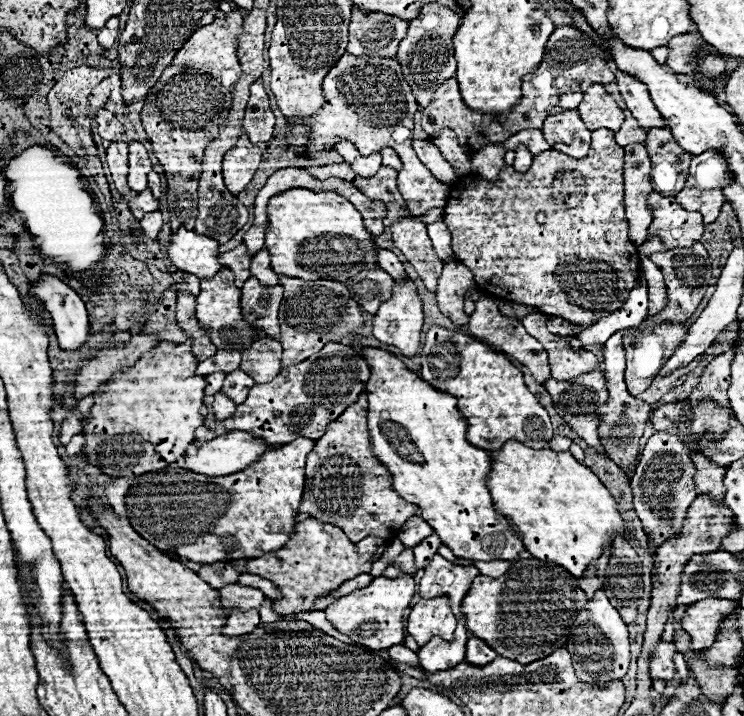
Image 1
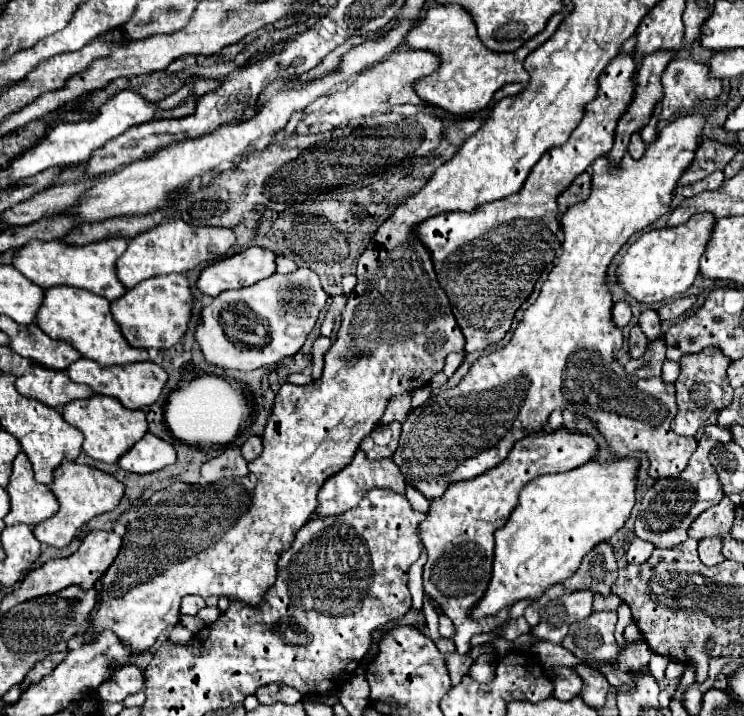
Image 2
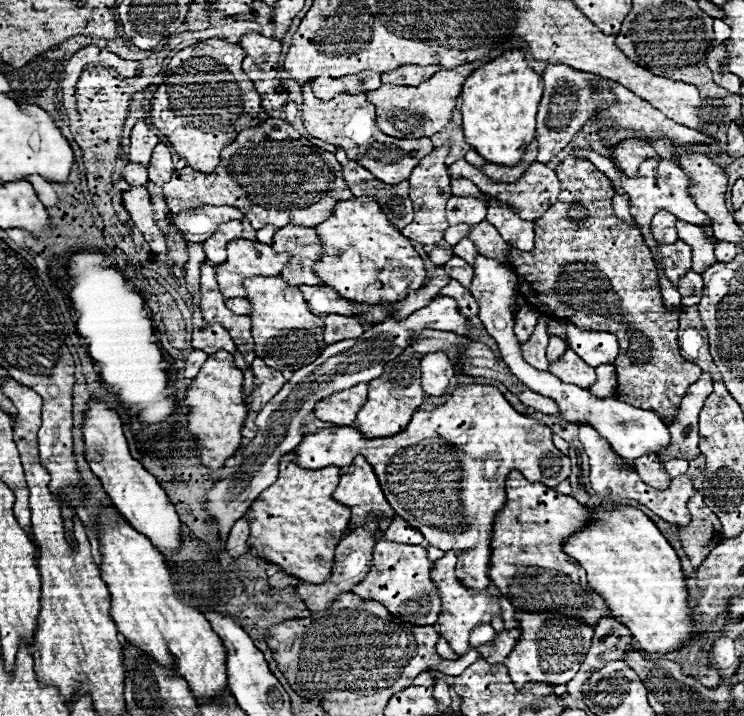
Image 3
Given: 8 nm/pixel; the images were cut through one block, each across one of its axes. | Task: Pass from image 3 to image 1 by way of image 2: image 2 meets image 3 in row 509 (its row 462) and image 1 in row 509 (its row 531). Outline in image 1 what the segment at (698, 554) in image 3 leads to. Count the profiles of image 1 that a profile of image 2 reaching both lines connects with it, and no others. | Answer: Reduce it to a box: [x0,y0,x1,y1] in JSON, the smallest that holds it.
[630,432,696,548]

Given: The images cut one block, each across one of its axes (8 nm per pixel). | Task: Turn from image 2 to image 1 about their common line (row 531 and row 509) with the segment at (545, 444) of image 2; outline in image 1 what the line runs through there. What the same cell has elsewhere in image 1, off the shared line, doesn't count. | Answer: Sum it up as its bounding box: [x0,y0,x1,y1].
[364,348,526,560]

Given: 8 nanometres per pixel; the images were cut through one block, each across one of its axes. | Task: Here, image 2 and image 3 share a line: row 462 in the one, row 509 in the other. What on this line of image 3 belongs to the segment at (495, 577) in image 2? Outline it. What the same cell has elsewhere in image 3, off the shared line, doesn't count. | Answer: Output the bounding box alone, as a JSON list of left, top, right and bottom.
[564,504,692,654]

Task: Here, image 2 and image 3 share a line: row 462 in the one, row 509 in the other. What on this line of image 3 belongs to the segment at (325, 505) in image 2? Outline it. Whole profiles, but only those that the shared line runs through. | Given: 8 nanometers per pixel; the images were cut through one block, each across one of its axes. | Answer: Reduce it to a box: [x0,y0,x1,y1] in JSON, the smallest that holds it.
[334,456,396,540]

